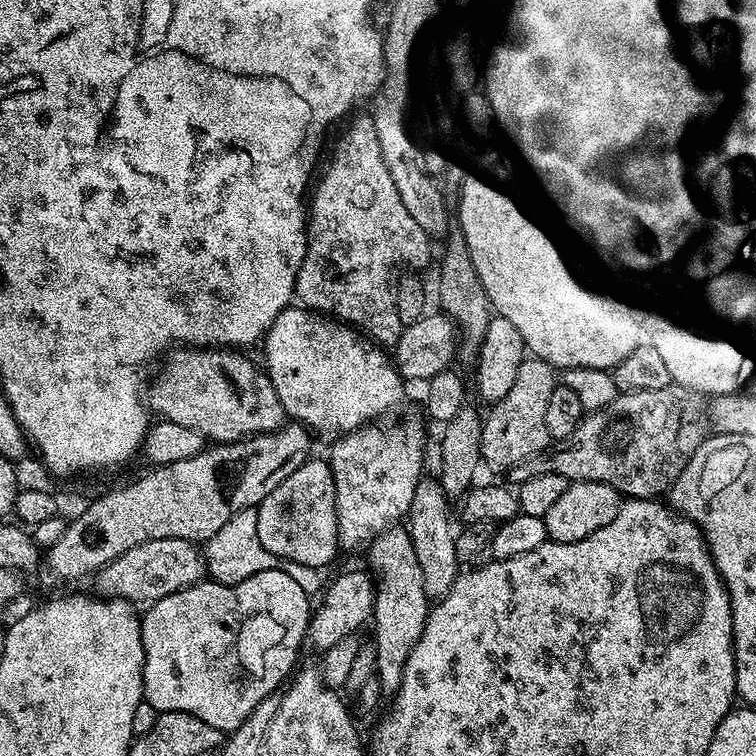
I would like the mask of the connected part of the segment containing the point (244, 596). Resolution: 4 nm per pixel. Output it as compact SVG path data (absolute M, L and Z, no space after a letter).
M280 566L271 568L262 573L263 578L251 576L249 580L243 580L241 584L231 586L215 582L201 582L190 588L178 590L161 600L151 601L147 605L141 634L144 651L143 699L148 700L150 706L156 708L157 713L189 712L194 718L217 728L221 734L231 734L250 718L251 712L255 710L259 703L276 692L274 690L280 683L283 685L293 675L294 669L297 667L296 655L299 654L300 647L304 644L304 635L307 637L310 632L310 612L308 614L308 596L304 593L303 586L295 584L290 577L284 574L282 568Z

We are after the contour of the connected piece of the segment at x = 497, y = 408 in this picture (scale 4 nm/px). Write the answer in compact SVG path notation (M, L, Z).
M526 358L518 366L514 386L510 386L506 398L487 409L484 428L482 424L479 429L480 458L485 465L488 463L494 471L507 473L519 464L539 457L539 452L550 444L546 430L546 405L550 402L550 394L558 387L555 375L552 365L544 360Z

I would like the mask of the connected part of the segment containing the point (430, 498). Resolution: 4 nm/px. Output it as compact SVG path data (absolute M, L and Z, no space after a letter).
M421 479L406 517L406 524L409 528L407 531L410 533L410 545L416 559L416 571L421 589L428 602L441 600L454 586L458 575L458 561L454 550L456 537L453 529L448 529L447 499L449 500L449 497L441 488L439 479Z

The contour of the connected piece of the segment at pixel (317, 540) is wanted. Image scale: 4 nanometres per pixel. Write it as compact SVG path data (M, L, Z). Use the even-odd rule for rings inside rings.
M305 459L299 466L289 471L286 479L256 508L256 537L262 546L269 549L277 561L289 560L292 564L326 564L336 549L336 524L331 511L324 509L324 480L320 476L329 475L329 461Z

